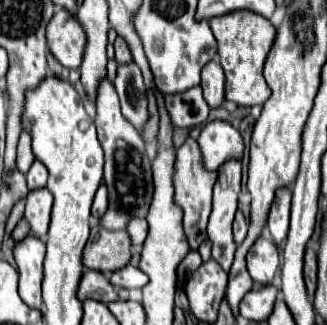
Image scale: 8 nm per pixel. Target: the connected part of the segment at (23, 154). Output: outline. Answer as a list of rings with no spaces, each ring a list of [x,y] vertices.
[[[21,134],[19,138],[19,146],[17,146],[17,168],[27,174],[27,170],[31,168],[31,164],[35,162],[33,152],[31,152],[31,138],[27,134]]]

